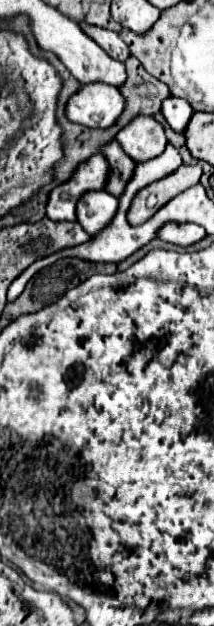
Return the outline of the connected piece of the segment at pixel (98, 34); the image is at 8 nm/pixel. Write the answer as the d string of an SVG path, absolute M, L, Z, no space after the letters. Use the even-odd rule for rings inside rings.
M78 22L78 26L82 28L82 32L86 36L90 36L98 46L102 46L114 60L120 60L124 62L130 52L128 52L128 46L120 40L120 36L112 30L106 30L102 26L94 26L94 24L88 24L88 22Z

